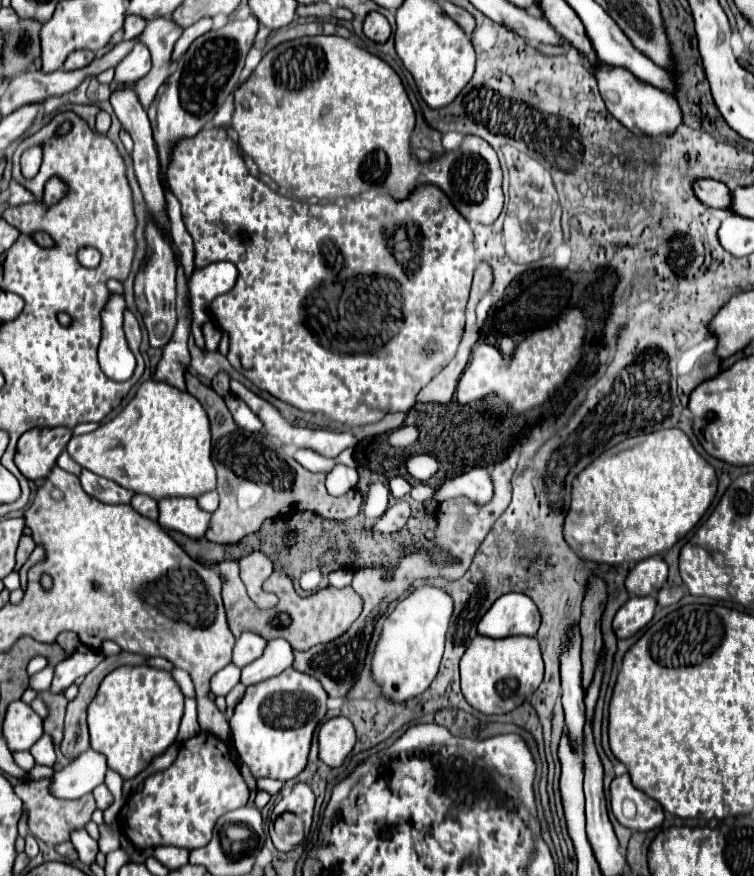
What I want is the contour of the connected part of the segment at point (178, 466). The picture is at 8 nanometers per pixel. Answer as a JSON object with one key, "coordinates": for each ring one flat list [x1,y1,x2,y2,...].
{"coordinates":[[154,379,144,381,134,399,112,421,88,435,72,437,66,451,80,467,156,501,164,497,198,497,216,489,210,425,200,401]]}

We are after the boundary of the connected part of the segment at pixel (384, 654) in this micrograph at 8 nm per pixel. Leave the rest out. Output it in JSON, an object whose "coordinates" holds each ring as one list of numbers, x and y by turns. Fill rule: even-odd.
{"coordinates":[[422,585,396,605,396,609,386,617,372,661,372,675,380,683,382,695,392,701,406,701,430,687,438,673,450,617,452,597,440,587]]}

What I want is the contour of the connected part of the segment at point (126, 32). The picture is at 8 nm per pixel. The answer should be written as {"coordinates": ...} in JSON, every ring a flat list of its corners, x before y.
{"coordinates":[[126,17,126,23,122,27,122,31,118,31,114,37,112,37,112,43,120,43,120,41,126,41,126,39,132,39,136,35,140,35,144,31,148,21,144,21,144,17]]}

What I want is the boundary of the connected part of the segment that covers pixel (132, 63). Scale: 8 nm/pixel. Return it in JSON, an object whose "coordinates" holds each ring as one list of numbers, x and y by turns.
{"coordinates":[[136,45,136,49,132,49,132,53,128,53,128,57,124,57,124,61,120,61,120,65,116,65,116,75,114,75,114,83,122,85,122,83,132,83,138,81,140,77,144,77,150,71,150,51,146,45]]}

